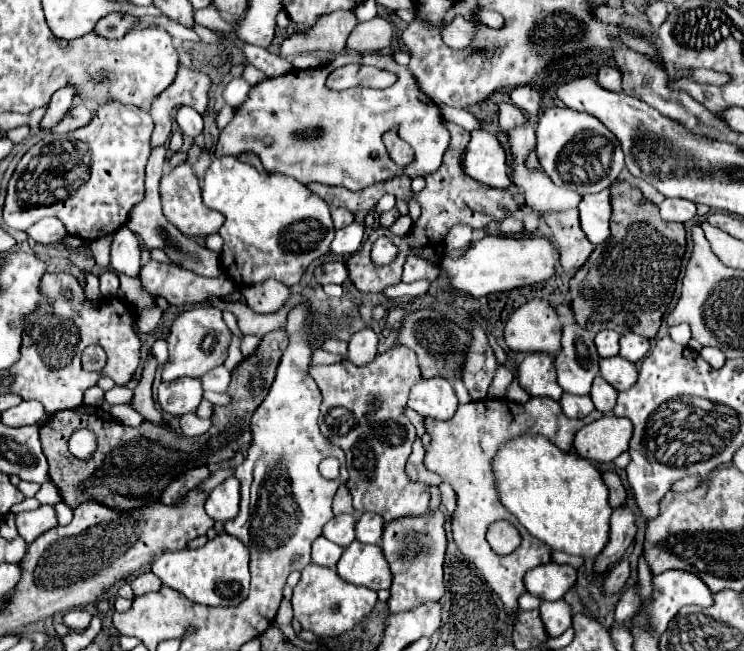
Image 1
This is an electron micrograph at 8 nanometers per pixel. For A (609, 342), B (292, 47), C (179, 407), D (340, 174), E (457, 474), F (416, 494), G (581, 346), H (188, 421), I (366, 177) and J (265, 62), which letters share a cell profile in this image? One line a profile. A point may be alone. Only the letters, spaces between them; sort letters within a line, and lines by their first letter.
A
B
C
D I
E
F
G
H
J

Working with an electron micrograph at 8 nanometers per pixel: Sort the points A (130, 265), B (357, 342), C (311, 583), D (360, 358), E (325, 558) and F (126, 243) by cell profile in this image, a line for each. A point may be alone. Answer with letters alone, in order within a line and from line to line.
A F
B D
C
E

